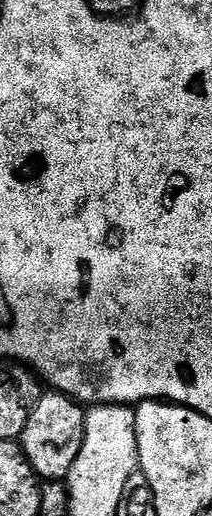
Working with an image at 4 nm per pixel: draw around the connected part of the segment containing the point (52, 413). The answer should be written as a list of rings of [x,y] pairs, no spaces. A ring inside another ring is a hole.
[[[53,389],[47,390],[36,401],[32,417],[28,417],[28,425],[24,425],[20,446],[39,480],[65,480],[69,476],[72,465],[76,457],[80,457],[80,449],[84,445],[86,412],[87,408],[77,399]]]

